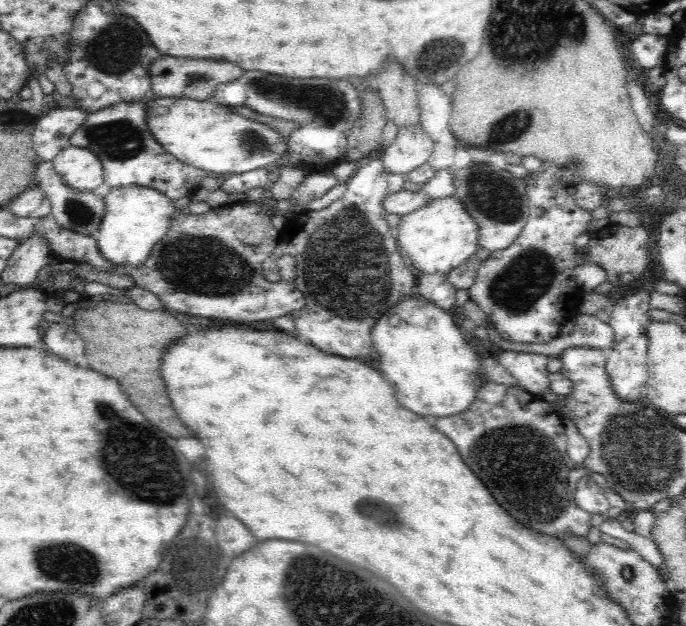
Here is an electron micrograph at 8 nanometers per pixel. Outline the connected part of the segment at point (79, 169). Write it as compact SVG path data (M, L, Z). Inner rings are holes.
M68 146L51 160L53 172L63 186L75 192L90 192L103 183L104 173L100 161L85 148Z

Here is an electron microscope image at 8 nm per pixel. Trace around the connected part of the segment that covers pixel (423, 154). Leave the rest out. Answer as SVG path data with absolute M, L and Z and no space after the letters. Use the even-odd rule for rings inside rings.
M420 124L400 128L394 142L380 152L384 172L406 178L407 174L427 163L433 144Z

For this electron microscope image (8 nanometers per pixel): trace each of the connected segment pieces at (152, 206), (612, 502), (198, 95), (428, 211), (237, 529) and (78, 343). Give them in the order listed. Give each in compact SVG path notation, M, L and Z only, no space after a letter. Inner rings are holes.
M136 184L110 187L101 199L104 212L96 235L98 249L110 263L120 267L140 267L154 243L168 232L167 226L179 212L174 201L164 193Z
M490 382L479 388L474 404L466 412L432 422L441 434L450 438L462 462L482 480L496 504L516 524L558 540L566 536L586 538L592 528L598 529L601 522L616 519L628 509L622 498L607 487L602 475L588 473L570 458L562 421L552 405L540 400L530 402L527 390ZM586 476L591 476L605 492L610 510L604 514L591 515L576 505L578 481Z
M163 55L162 58L154 60L150 68L151 94L154 97L189 98L190 100L204 101L213 100L212 94L220 87L238 80L242 74L240 68L228 62L216 62L216 60L198 60L198 58L180 58Z
M453 196L449 199L430 200L424 208L418 208L410 214L401 216L399 219L398 250L404 256L404 261L415 274L448 274L454 268L462 266L476 252L478 224L465 211L465 208Z
M236 517L218 518L213 528L215 543L219 546L222 554L230 560L238 554L247 551L254 543L250 538L250 531Z
M49 322L41 333L42 345L52 355L70 364L78 364L85 357L85 347L76 331L67 323Z

